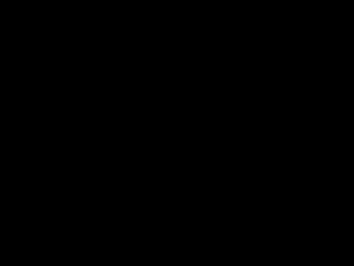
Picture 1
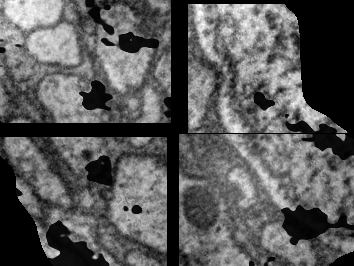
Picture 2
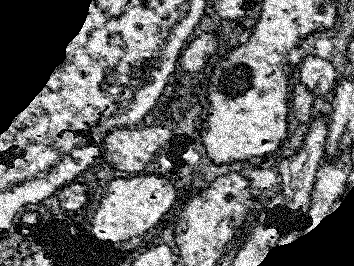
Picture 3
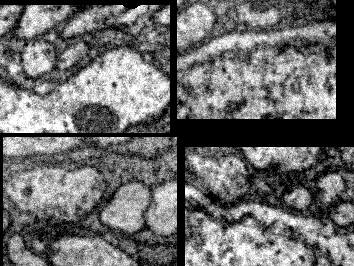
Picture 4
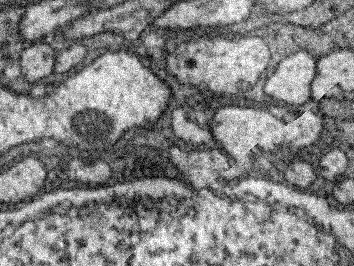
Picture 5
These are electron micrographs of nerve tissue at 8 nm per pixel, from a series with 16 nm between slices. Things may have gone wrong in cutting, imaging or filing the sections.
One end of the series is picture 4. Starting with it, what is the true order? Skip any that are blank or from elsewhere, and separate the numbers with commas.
4, 2, 5, 3

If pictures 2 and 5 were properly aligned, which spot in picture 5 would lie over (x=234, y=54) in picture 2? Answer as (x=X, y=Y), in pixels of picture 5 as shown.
(x=235, y=206)

